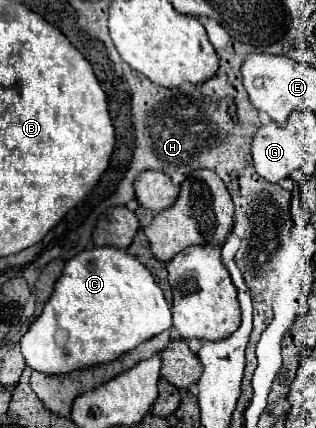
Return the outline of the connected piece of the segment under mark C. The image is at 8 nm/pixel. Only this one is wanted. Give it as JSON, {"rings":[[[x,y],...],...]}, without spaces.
{"rings":[[[86,248],[66,262],[50,300],[20,340],[26,364],[44,374],[72,372],[84,366],[112,362],[142,340],[172,326],[170,304],[164,300],[152,272],[126,248]]]}

